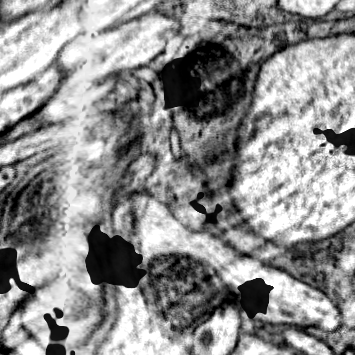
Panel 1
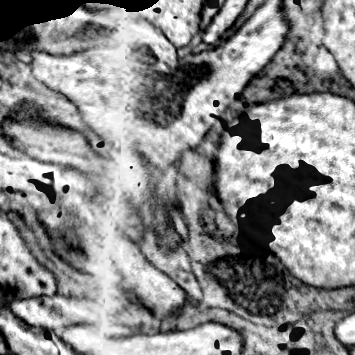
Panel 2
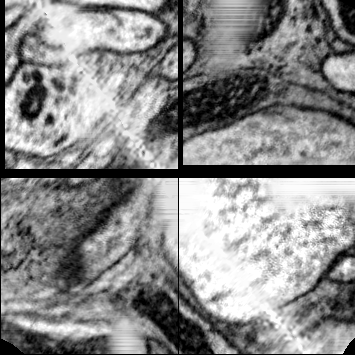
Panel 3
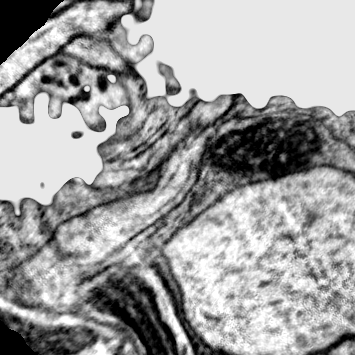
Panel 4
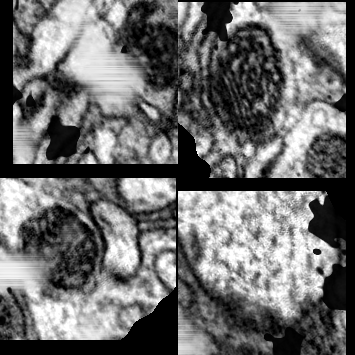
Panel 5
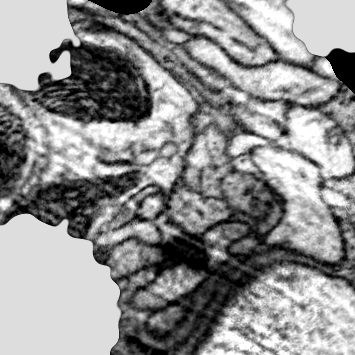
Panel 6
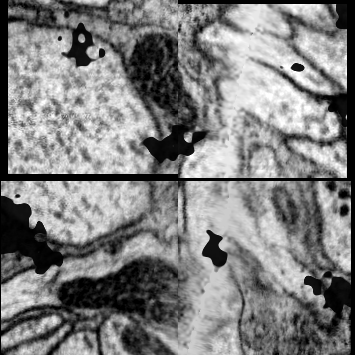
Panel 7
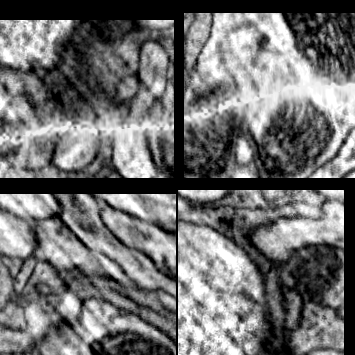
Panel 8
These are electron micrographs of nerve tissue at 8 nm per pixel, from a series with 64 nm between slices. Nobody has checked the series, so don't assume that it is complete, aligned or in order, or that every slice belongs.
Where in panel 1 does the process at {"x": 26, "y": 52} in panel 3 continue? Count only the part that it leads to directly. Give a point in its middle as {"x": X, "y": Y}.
{"x": 22, "y": 149}

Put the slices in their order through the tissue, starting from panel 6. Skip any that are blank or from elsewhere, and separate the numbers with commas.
6, 8, 5, 1, 2, 7, 4, 3

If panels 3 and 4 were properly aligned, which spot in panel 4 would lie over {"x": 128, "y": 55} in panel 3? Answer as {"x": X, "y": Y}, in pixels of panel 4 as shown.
{"x": 173, "y": 86}

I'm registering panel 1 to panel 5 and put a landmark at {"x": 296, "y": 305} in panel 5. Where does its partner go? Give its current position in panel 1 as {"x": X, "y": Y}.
{"x": 309, "y": 221}

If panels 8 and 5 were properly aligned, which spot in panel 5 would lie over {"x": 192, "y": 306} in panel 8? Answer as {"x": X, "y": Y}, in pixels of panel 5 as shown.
{"x": 253, "y": 201}

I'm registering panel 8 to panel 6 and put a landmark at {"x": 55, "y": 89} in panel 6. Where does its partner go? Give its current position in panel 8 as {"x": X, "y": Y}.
{"x": 334, "y": 59}

